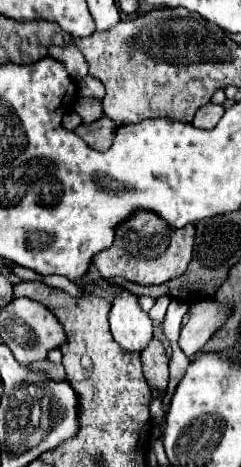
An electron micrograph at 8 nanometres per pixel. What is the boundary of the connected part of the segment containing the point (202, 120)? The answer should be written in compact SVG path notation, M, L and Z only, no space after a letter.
M206 104L196 112L192 124L198 126L198 128L212 128L212 126L216 126L220 122L222 116L224 116L224 106Z

